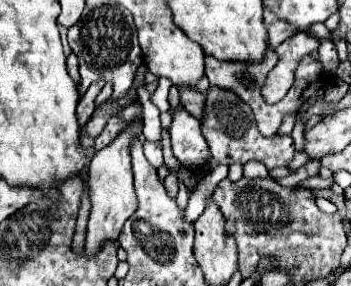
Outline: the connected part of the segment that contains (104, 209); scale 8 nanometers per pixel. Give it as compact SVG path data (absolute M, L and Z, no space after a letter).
M130 122L112 144L94 154L88 166L88 196L90 196L90 218L86 234L86 254L96 254L104 242L116 242L120 228L136 210L136 194L132 186L132 156L130 146L142 134L140 122Z

